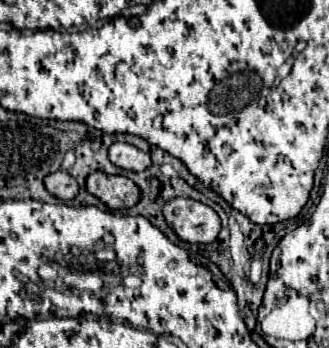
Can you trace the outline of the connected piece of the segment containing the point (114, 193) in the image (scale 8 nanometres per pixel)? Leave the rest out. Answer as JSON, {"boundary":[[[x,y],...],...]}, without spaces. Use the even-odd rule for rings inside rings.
{"boundary":[[[93,172],[87,178],[87,192],[109,208],[131,208],[139,202],[139,188],[125,176]]]}

